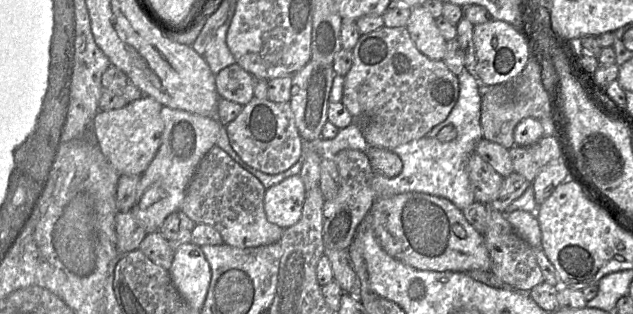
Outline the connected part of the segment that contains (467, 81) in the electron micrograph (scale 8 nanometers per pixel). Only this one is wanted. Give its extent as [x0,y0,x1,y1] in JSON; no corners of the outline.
[374,69,483,211]

